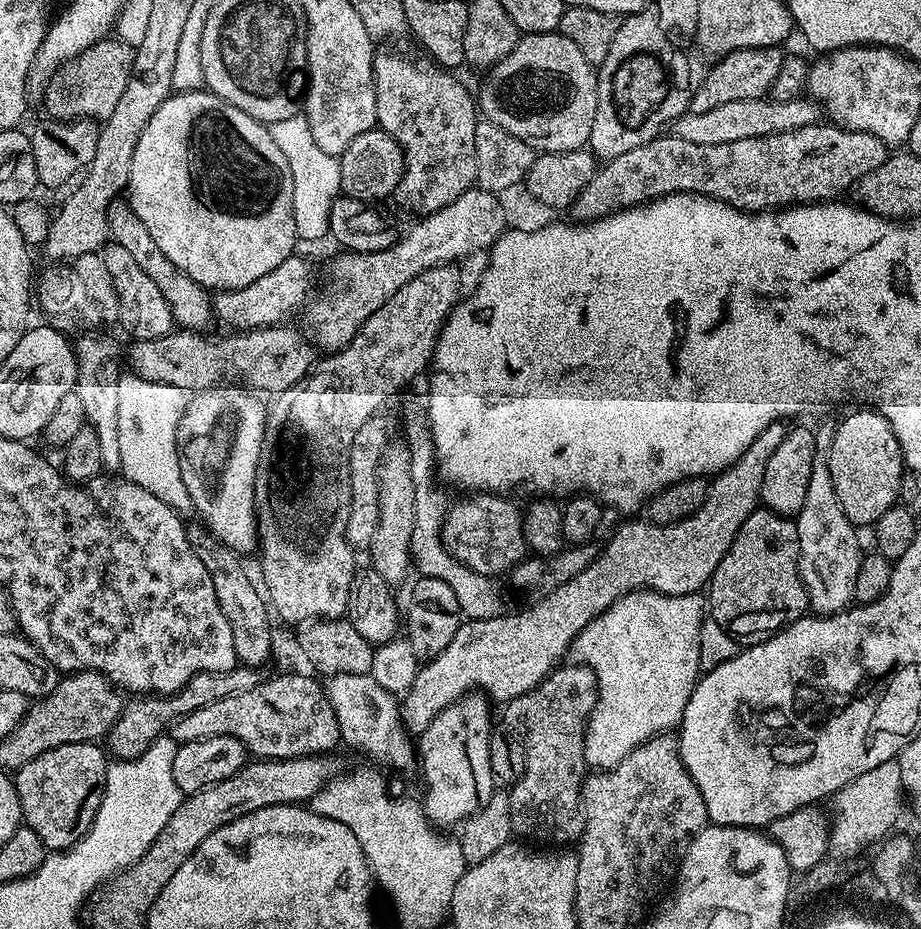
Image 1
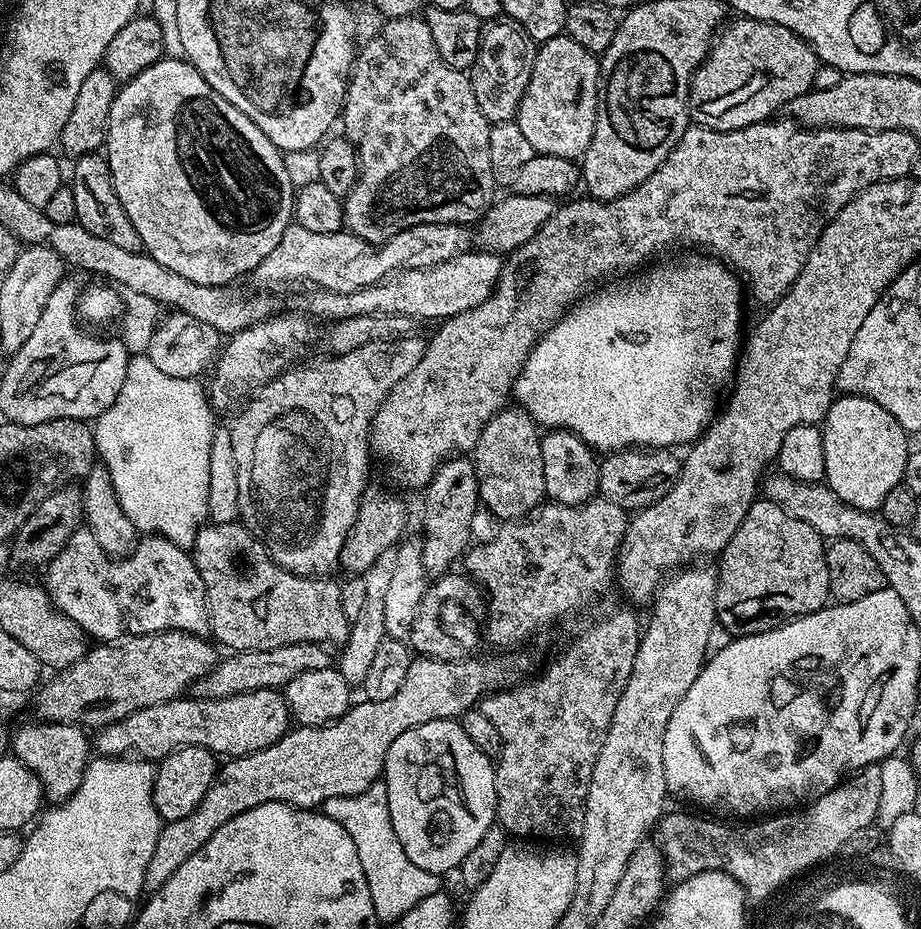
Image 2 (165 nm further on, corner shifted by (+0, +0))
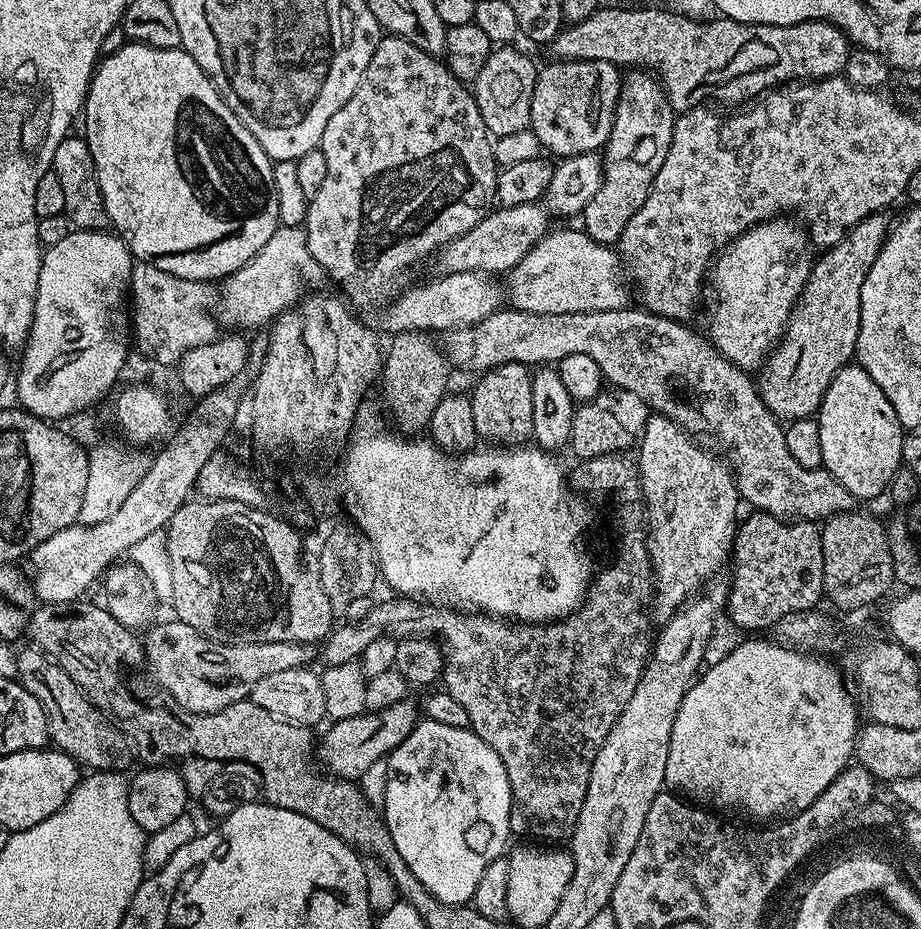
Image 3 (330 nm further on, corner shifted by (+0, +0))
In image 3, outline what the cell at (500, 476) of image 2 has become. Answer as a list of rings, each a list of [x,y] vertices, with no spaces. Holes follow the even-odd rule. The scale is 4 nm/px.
[[[510,362],[490,368],[470,392],[477,437],[496,446],[520,446],[531,437],[534,405],[530,399],[532,372],[529,365]],[[525,439],[525,440],[524,440]]]

